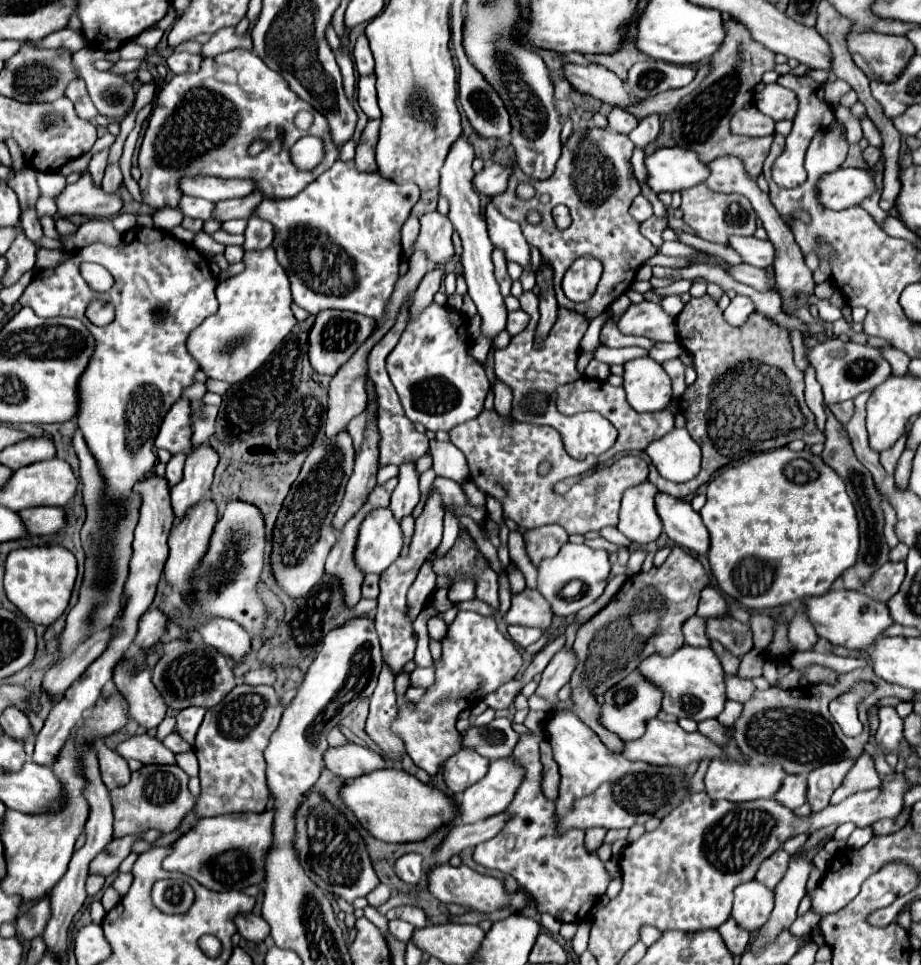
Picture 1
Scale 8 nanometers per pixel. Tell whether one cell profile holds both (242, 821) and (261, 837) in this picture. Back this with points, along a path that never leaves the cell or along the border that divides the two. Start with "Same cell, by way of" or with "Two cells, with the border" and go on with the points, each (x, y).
Same cell, by way of (248, 834)

